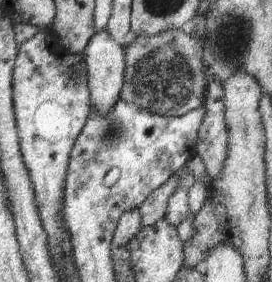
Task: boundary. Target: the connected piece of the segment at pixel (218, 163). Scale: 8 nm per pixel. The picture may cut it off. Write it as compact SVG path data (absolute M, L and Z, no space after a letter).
M209 81L204 105L207 115L200 128L196 151L205 161L209 177L216 180L221 179L221 175L224 174L230 143L223 81Z

